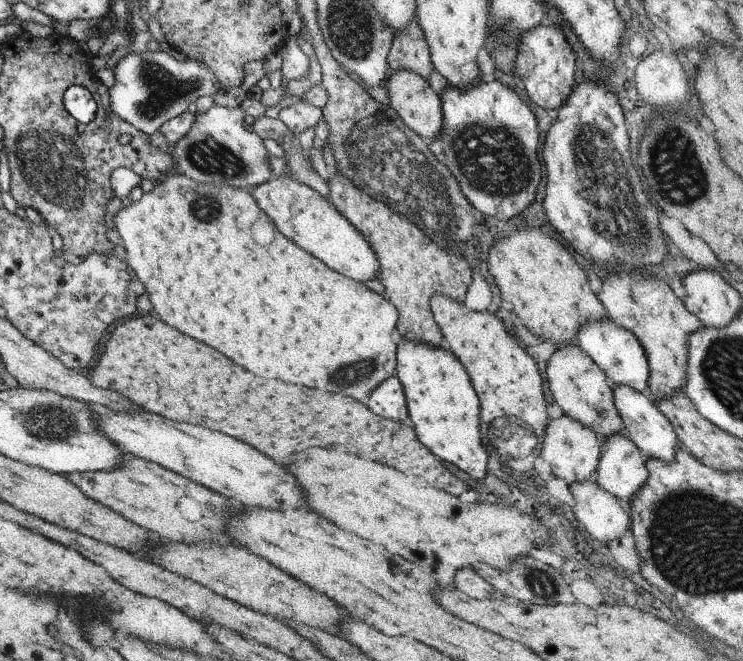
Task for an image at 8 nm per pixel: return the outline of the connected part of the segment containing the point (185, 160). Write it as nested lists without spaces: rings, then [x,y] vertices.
[[[211,105],[205,113],[195,113],[189,130],[170,148],[175,160],[175,170],[184,174],[188,179],[196,183],[225,183],[230,187],[247,189],[255,187],[255,184],[267,182],[269,178],[268,158],[262,138],[259,138],[252,130],[249,131],[243,122],[245,113],[240,107],[220,107]]]

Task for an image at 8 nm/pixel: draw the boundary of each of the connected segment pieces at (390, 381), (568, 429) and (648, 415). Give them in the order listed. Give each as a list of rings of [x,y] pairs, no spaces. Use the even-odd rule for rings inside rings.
[[[394,374],[375,386],[364,404],[371,412],[384,419],[399,421],[408,415],[403,388]]]
[[[570,416],[551,419],[544,428],[541,457],[548,462],[551,473],[566,484],[593,478],[600,455],[601,441],[591,428],[583,426]]]
[[[611,385],[612,399],[616,411],[619,413],[625,435],[631,439],[635,446],[652,459],[659,459],[670,463],[673,460],[676,448],[682,446],[675,442],[676,434],[669,421],[654,405],[651,396],[645,392],[639,392],[627,385]]]

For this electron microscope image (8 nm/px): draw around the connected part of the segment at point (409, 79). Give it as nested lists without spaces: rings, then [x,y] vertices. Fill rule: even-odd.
[[[398,68],[389,73],[384,87],[387,89],[389,106],[413,132],[416,132],[426,143],[438,135],[443,124],[442,106],[440,96],[429,87],[427,79],[416,72]]]

